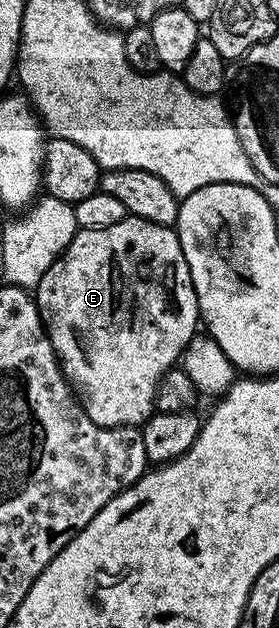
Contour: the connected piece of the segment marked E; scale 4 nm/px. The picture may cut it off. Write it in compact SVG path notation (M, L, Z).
M125 216L118 224L110 224L110 228L77 229L74 240L70 240L68 247L60 253L59 260L51 266L46 276L42 276L42 280L36 285L34 297L44 322L44 331L48 333L50 344L56 350L56 356L60 360L60 369L64 371L68 385L72 387L72 393L83 406L86 416L90 416L90 420L94 420L94 424L99 426L139 427L152 417L160 377L181 361L181 354L187 348L189 340L198 333L198 323L201 321L194 284L190 280L186 256L182 252L180 237L176 235L175 229L131 216Z

